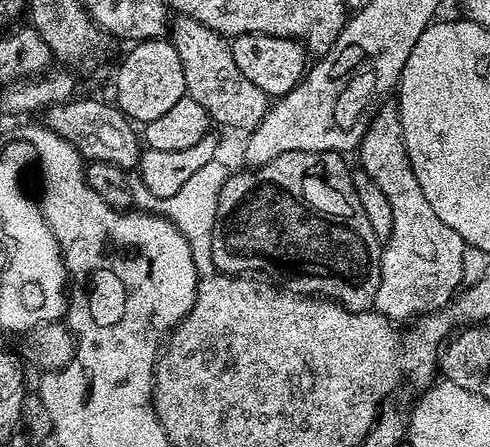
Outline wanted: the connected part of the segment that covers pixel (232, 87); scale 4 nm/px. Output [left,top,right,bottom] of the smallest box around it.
[169,16,269,131]

